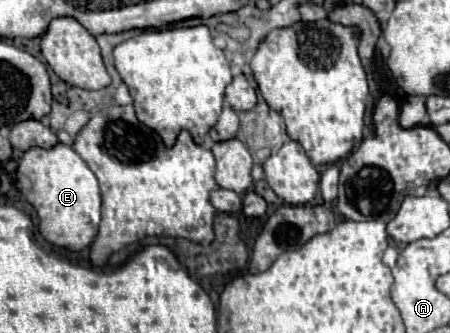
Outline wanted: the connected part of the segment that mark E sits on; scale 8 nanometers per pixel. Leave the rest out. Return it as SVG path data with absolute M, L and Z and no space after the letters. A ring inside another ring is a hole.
M57 143L51 149L27 149L19 159L17 179L19 191L37 209L41 221L39 231L49 243L71 251L81 251L91 245L101 221L101 193L97 177L73 147ZM25 177L31 181L31 189L25 187Z

